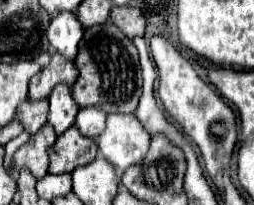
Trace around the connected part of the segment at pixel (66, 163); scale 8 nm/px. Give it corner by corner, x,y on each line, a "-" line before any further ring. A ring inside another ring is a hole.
76,126
68,128
62,136
58,136
56,144
48,150
50,154
50,174
72,174
78,166
90,164
96,154
98,146
92,138
80,136

